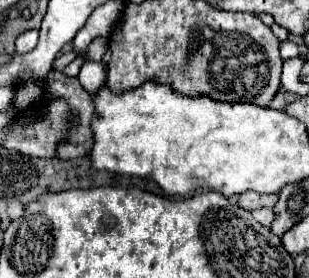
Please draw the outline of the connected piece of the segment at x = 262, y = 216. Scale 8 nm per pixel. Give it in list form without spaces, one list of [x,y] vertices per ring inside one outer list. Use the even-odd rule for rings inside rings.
[[[259,208],[259,210],[253,210],[251,212],[251,216],[259,222],[259,224],[263,224],[263,226],[271,226],[271,222],[273,222],[273,210],[271,208]]]

